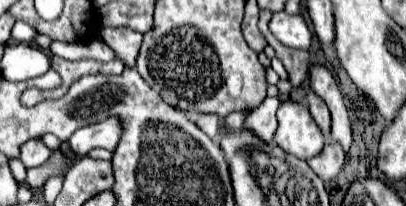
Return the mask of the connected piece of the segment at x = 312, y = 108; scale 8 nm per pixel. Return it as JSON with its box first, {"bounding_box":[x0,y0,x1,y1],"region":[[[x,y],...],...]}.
{"bounding_box":[307,90,331,138],"region":[[[309,90],[307,92],[307,106],[309,106],[309,112],[311,112],[315,124],[321,128],[323,136],[327,138],[331,132],[331,114],[329,114],[327,104],[323,104],[323,100],[315,92]]]}

